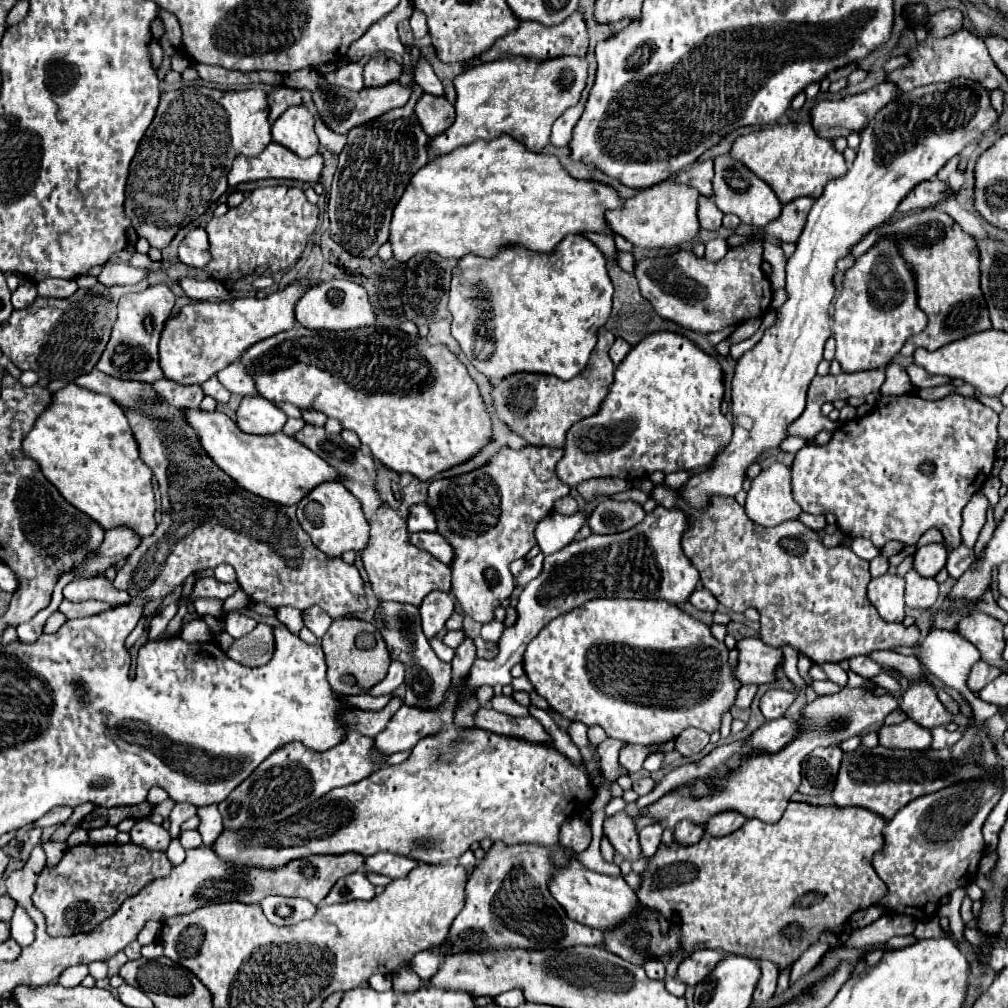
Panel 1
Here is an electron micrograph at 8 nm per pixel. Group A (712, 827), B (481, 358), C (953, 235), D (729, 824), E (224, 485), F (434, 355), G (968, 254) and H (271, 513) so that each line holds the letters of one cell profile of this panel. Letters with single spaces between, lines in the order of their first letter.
A D
B
C G
E H
F

